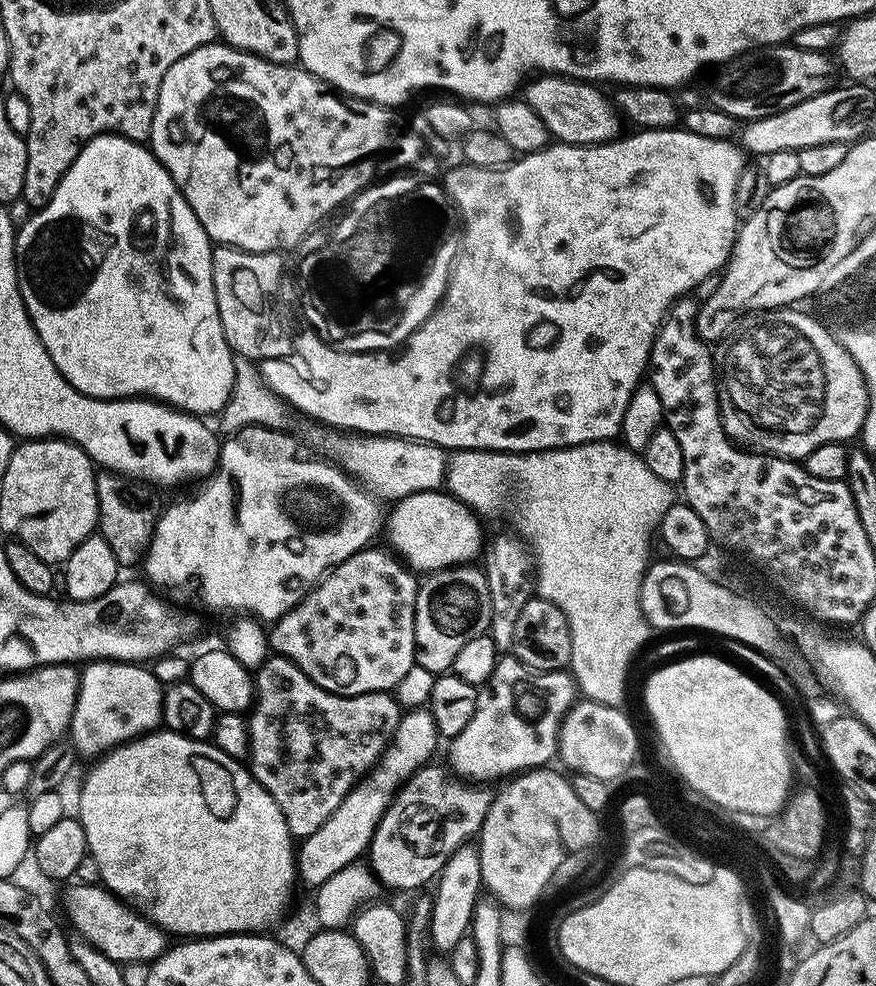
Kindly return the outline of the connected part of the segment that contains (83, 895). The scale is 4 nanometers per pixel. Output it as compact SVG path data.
M73 883L64 896L64 912L76 927L75 935L97 948L106 958L121 966L128 964L147 965L157 960L170 947L169 933L152 923L135 907L129 906L121 897L111 893L100 884Z

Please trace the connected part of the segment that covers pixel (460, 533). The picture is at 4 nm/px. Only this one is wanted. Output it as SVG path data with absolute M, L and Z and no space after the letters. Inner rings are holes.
M444 490L415 492L391 506L392 513L386 516L387 543L409 568L420 574L431 574L442 568L455 568L475 561L475 556L480 552L478 516L455 496Z

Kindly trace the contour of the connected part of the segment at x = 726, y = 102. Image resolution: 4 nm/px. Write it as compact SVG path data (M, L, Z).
M792 42L768 44L764 48L743 52L725 64L715 65L703 77L702 95L711 107L724 111L736 122L761 120L790 106L798 106L798 102L806 102L806 98L833 87L833 61L826 57L824 52L796 48Z

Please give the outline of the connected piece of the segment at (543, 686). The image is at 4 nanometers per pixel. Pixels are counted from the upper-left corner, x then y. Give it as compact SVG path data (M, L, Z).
M506 654L499 657L494 666L494 670L490 674L490 678L485 684L477 691L476 694L476 709L474 710L474 718L470 718L470 722L466 726L466 730L462 730L462 734L451 737L450 743L452 744L448 748L448 760L452 763L451 771L455 773L460 780L464 782L490 782L486 780L496 780L499 776L503 778L511 777L521 771L531 771L536 767L545 767L552 758L557 757L558 751L558 736L562 719L566 713L570 711L570 708L575 703L578 696L578 687L571 673L567 671L552 671L546 673L539 673L532 671L525 664L521 663L519 659L515 658L512 654Z

